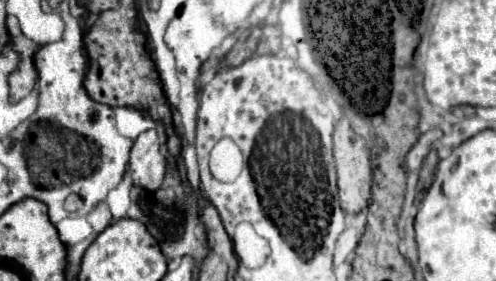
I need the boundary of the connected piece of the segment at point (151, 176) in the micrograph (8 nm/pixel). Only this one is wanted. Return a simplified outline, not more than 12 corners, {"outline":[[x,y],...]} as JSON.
{"outline":[[158,129],[144,131],[130,153],[134,185],[154,191],[166,177]]}

